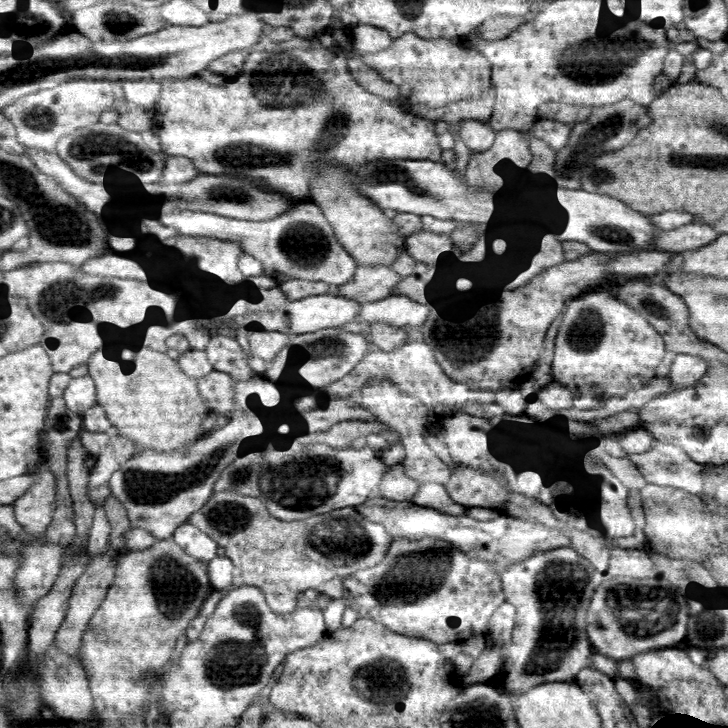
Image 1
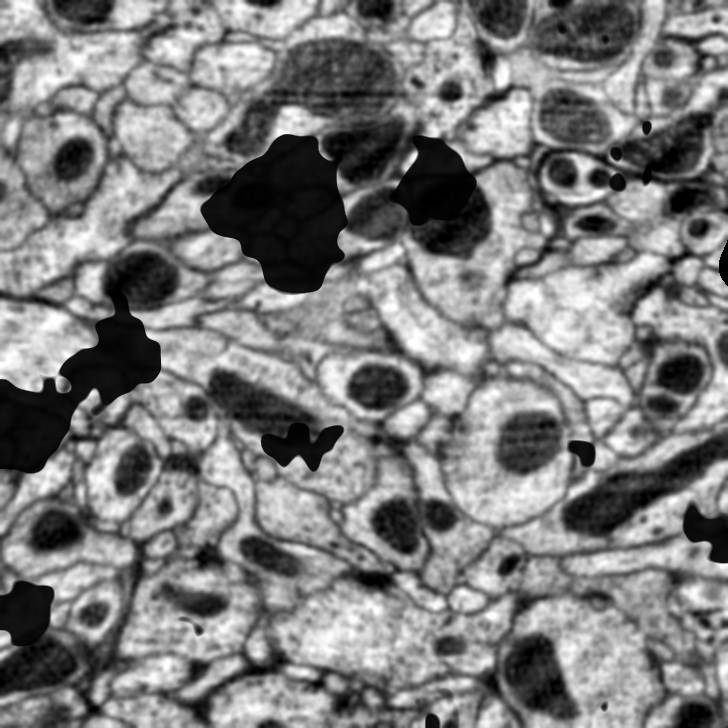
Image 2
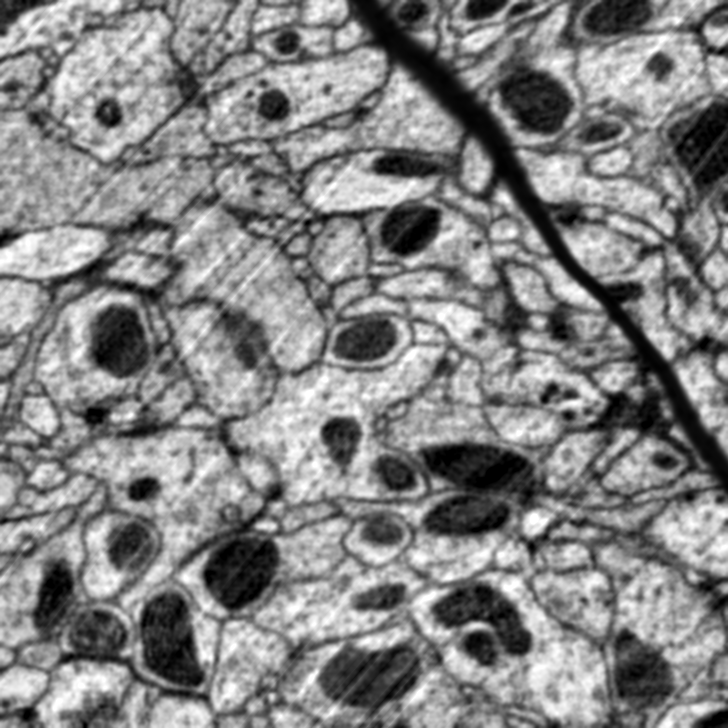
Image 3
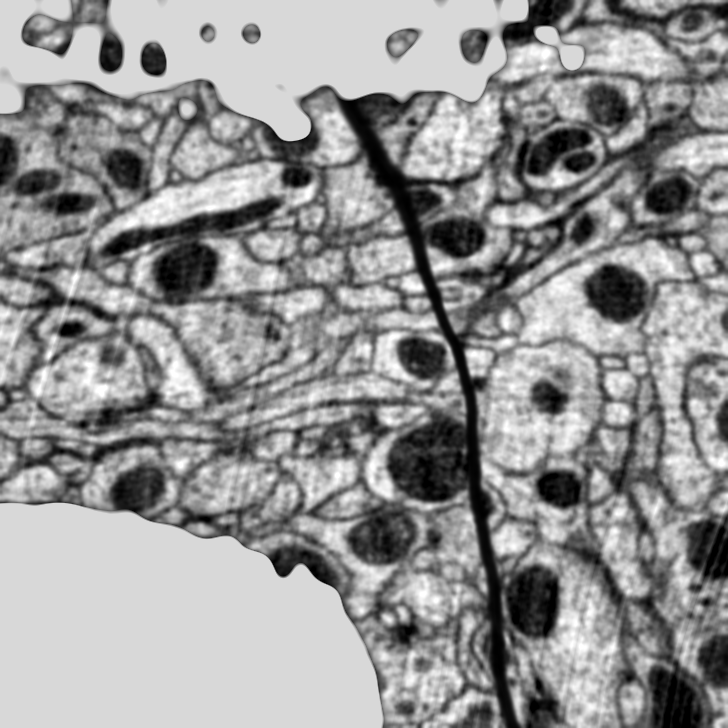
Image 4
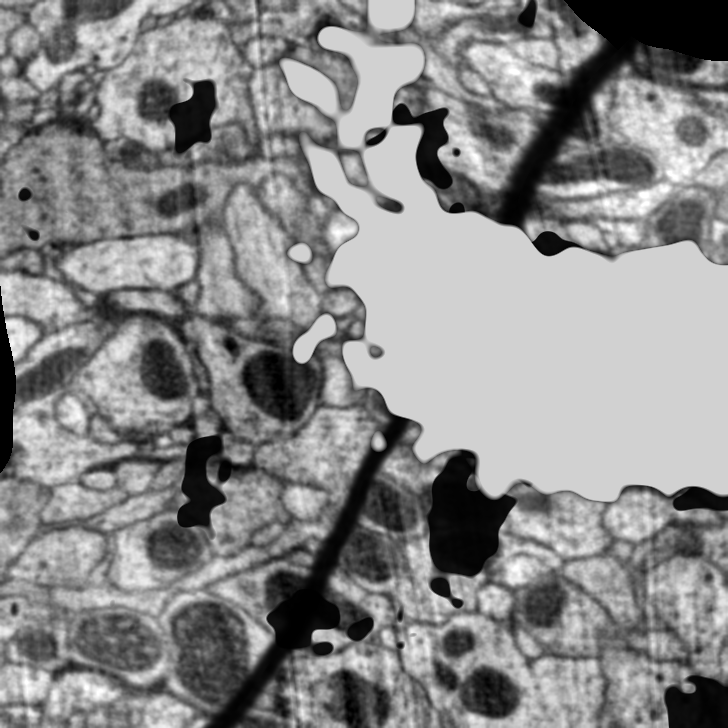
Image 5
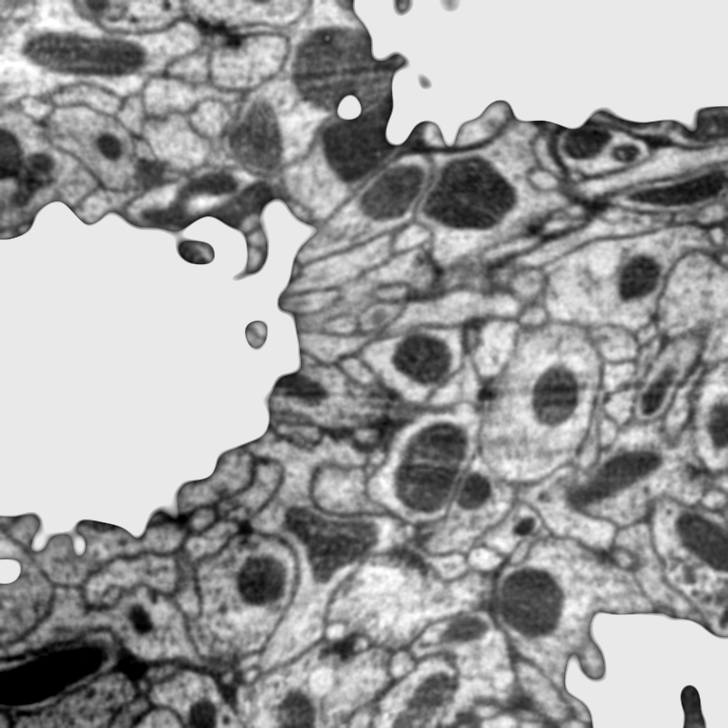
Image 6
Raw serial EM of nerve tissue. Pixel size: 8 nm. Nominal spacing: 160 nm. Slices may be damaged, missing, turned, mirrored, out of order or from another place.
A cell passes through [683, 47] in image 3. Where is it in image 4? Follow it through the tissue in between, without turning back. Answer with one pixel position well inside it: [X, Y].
[609, 103]

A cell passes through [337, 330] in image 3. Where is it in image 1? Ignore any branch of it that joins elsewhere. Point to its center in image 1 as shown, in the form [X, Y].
[317, 359]

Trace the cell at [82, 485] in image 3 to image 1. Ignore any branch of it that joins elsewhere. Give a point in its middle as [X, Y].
[663, 465]

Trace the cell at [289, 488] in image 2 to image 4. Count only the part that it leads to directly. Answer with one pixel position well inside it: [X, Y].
[352, 502]

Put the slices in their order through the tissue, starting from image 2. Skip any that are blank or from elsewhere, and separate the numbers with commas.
2, 6, 4, 1, 5, 3

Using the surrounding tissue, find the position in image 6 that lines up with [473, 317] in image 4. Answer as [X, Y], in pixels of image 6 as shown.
[498, 285]

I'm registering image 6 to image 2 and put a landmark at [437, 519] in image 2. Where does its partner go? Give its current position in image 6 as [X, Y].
[465, 487]

